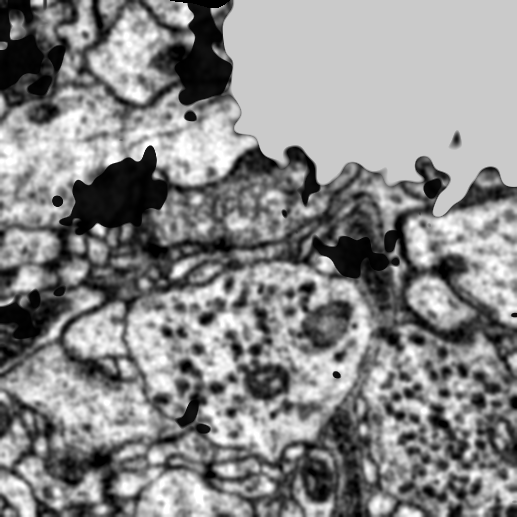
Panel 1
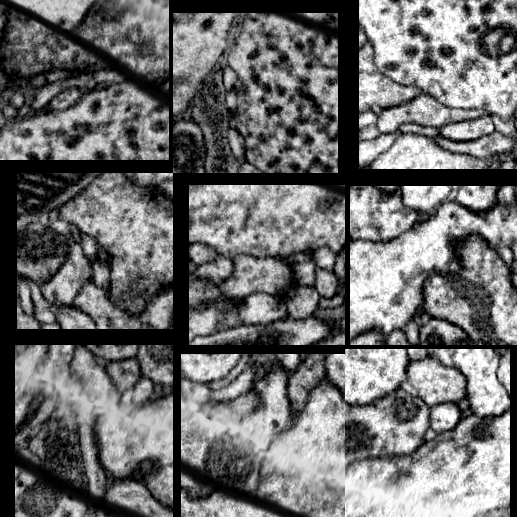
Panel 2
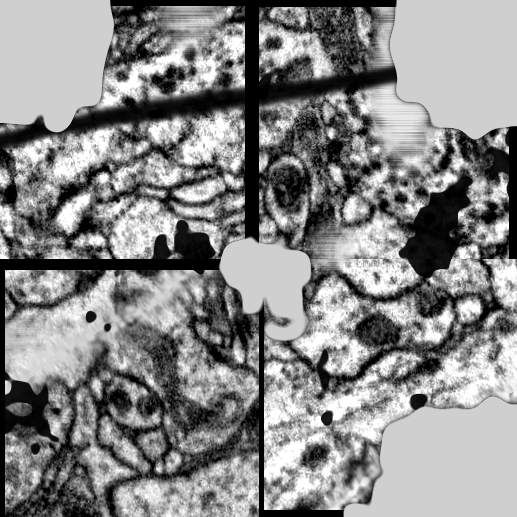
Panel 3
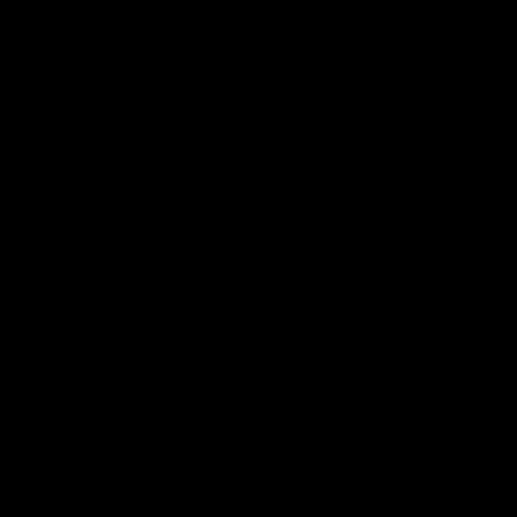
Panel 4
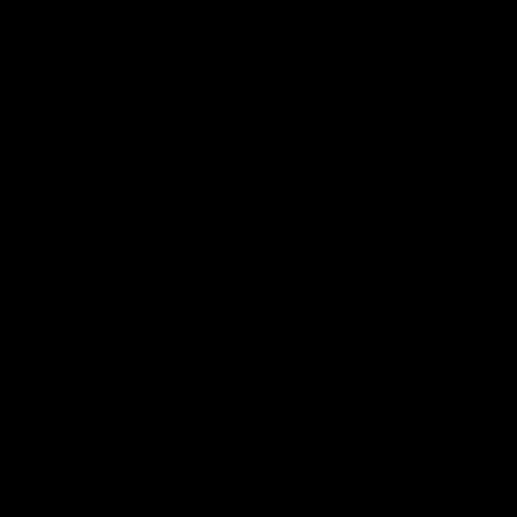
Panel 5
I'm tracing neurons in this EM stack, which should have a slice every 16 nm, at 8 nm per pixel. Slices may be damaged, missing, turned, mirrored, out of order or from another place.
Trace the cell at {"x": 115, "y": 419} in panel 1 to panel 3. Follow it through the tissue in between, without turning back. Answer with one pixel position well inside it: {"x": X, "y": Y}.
{"x": 53, "y": 148}

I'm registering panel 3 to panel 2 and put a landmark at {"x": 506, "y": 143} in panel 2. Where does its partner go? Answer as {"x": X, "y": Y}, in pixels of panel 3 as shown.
{"x": 238, "y": 202}

